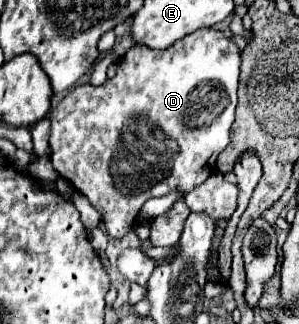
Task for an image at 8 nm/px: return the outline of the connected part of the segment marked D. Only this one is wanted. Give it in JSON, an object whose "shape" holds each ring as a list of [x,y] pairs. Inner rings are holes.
{"shape":[[[199,29],[191,35],[187,35],[185,39],[177,41],[173,47],[165,49],[165,51],[157,51],[157,49],[147,49],[141,45],[133,45],[119,61],[117,65],[117,75],[113,79],[107,79],[103,85],[95,87],[91,83],[85,85],[77,85],[75,89],[71,89],[63,101],[49,113],[51,119],[51,137],[49,137],[49,145],[51,145],[51,163],[57,169],[57,173],[61,177],[65,177],[67,181],[71,181],[75,185],[75,189],[79,193],[83,193],[91,205],[95,209],[101,211],[103,215],[103,225],[107,229],[107,233],[111,237],[125,237],[131,227],[135,225],[135,217],[139,215],[141,205],[151,199],[151,197],[163,197],[175,189],[181,189],[183,193],[199,187],[213,171],[215,171],[215,159],[217,155],[231,143],[231,127],[235,123],[235,107],[237,107],[237,81],[239,81],[239,67],[241,67],[241,49],[237,47],[237,43],[233,39],[227,39],[221,31],[217,29]],[[135,121],[135,141],[125,141],[125,131],[129,131],[129,123]],[[155,127],[161,129],[163,137],[155,137]]]}

